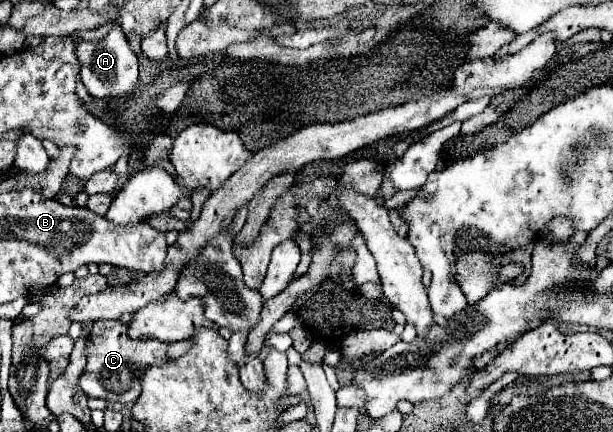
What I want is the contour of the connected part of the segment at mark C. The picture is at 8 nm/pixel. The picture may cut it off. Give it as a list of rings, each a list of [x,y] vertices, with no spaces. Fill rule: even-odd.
[[[98,319],[92,325],[92,335],[86,351],[88,363],[78,379],[78,387],[90,397],[106,399],[112,403],[134,403],[142,389],[140,375],[144,373],[144,369],[170,361],[168,343],[160,343],[158,339],[134,341],[128,337],[128,323],[122,323],[118,319]]]

